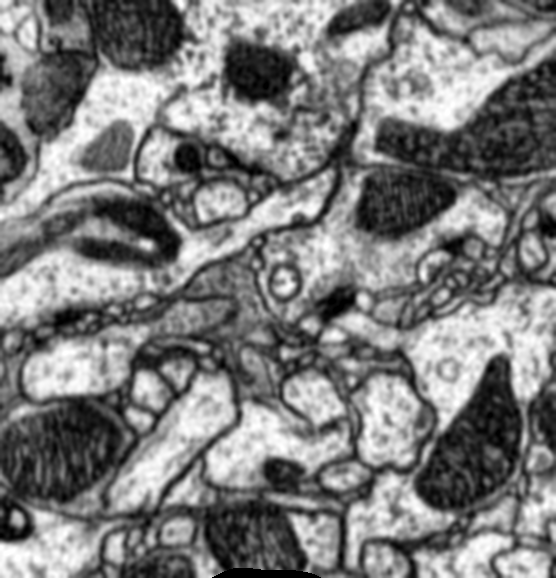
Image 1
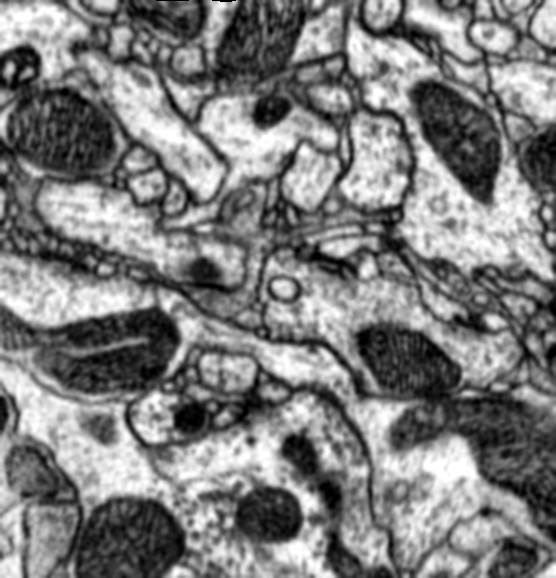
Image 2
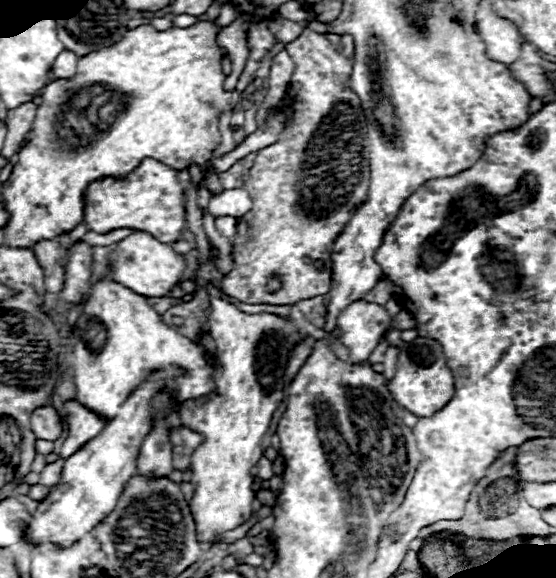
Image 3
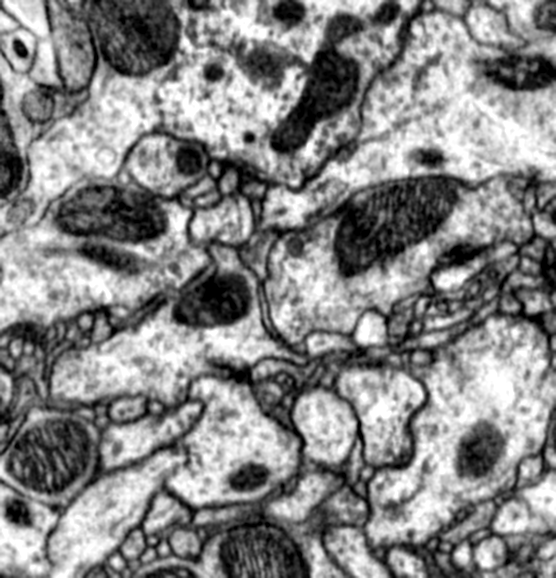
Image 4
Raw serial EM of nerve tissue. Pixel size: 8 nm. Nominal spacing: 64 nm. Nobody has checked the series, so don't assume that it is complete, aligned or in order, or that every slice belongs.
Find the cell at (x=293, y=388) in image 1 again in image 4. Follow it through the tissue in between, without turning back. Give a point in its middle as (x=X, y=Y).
(x=329, y=426)

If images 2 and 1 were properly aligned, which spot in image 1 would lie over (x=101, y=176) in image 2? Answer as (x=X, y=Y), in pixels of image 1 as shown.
(x=95, y=406)

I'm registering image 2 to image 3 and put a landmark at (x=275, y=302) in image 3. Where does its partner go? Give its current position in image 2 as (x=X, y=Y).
(x=263, y=284)

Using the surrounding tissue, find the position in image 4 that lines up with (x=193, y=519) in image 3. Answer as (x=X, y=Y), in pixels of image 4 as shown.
(x=64, y=407)

